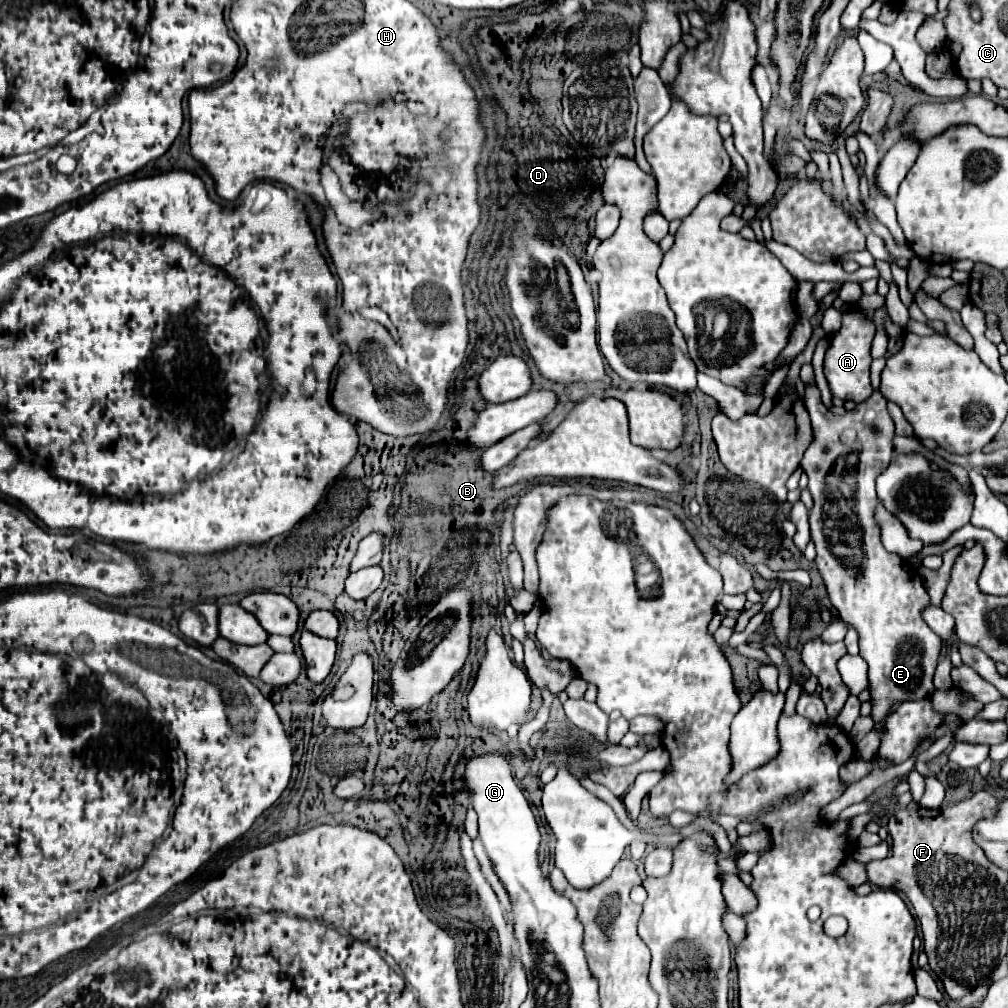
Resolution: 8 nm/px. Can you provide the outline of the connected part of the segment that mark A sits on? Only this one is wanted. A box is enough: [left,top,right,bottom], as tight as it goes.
[824,314,876,402]

